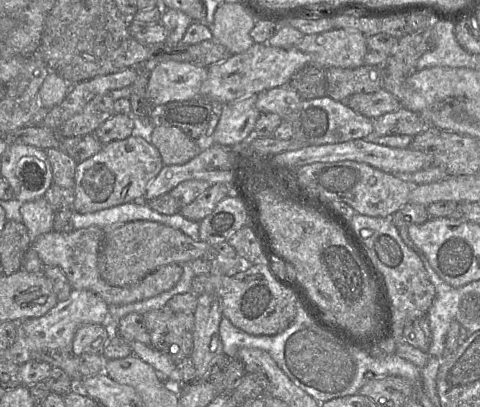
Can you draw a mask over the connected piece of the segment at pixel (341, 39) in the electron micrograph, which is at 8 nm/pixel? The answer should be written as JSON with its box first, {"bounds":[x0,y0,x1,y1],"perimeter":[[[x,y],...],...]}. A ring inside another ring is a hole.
{"bounds":[294,28,368,68],"perimeter":[[[334,28],[304,35],[294,47],[310,55],[311,62],[322,68],[356,68],[364,65],[368,52],[366,35],[360,31]]]}

